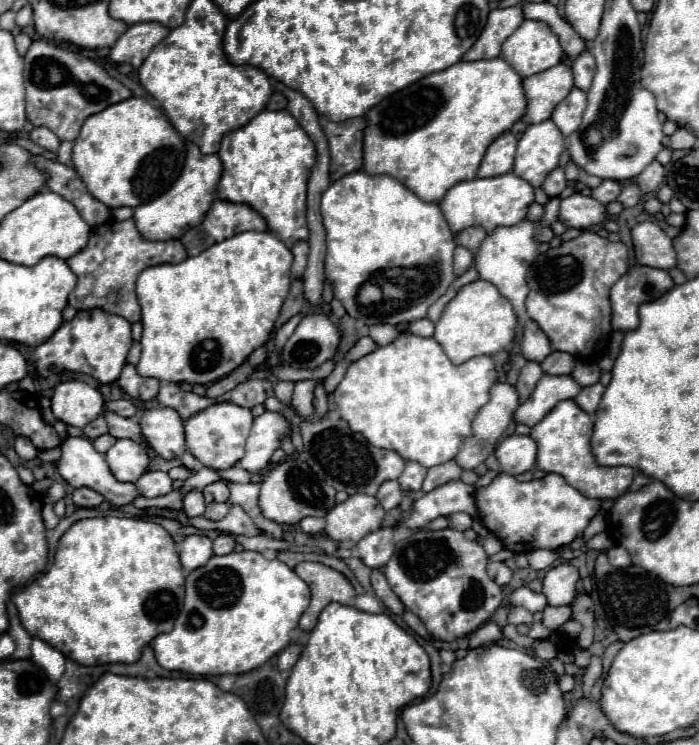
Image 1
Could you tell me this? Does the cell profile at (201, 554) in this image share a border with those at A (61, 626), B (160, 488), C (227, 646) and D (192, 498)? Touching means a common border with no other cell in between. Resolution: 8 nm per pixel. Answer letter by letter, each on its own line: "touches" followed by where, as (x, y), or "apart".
A: touches (180, 561)
B: apart
C: touches (201, 566)
D: apart

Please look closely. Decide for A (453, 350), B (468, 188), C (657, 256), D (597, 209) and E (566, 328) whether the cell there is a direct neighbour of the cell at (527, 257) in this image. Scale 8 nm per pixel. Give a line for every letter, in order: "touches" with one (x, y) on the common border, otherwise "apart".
A: touches (504, 296)
B: touches (506, 225)
C: apart
D: touches (558, 210)
E: touches (529, 289)

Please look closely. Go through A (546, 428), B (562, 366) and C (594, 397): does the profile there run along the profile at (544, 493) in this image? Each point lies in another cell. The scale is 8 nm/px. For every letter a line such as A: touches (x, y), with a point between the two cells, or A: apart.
A: touches (573, 487)
B: apart
C: apart

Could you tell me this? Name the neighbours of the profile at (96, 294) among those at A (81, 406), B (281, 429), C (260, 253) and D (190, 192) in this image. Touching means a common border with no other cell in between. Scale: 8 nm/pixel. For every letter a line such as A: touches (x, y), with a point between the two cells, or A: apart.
A: apart
B: apart
C: touches (141, 272)
D: touches (150, 239)

